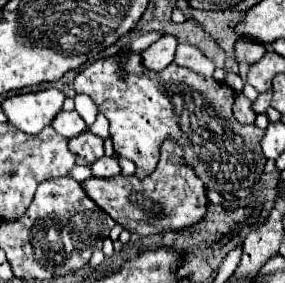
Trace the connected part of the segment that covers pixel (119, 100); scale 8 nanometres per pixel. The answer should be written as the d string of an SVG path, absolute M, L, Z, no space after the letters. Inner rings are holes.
M117 53L89 65L75 77L75 91L87 93L109 121L109 133L117 155L135 163L135 177L151 175L159 161L161 143L171 137L181 143L185 159L207 189L231 193L241 187L253 187L265 165L265 155L259 147L263 129L241 125L233 117L233 89L203 77L187 67L171 63L163 71L149 71L141 63L139 53ZM119 67L123 75L119 75Z

